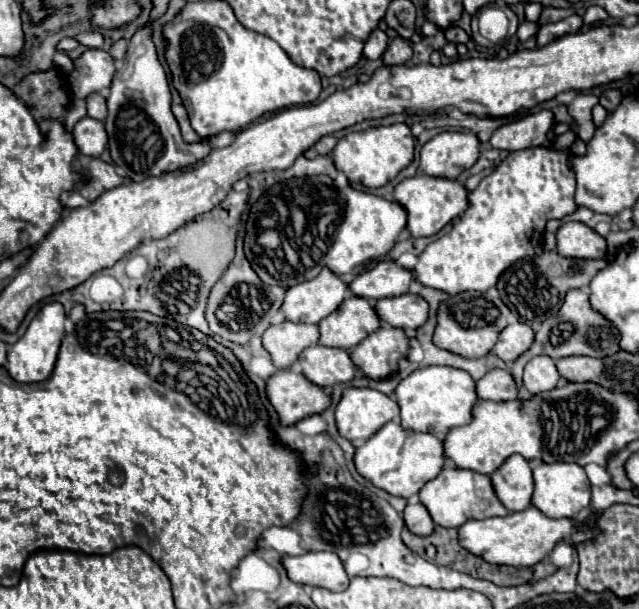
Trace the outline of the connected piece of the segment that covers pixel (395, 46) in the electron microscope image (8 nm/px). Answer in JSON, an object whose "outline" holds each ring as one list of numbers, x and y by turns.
{"outline":[[396,36,394,40,390,40,386,52,384,52,384,64,386,66,394,66,394,64,404,64,412,58,412,48,410,42,406,42,404,38]]}

